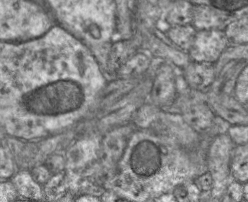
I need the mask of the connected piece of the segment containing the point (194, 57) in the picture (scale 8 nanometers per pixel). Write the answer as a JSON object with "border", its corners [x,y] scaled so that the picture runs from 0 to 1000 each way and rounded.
{"border":[[[835,144],[790,153],[754,257],[774,302],[867,312],[915,233],[919,193],[899,144]]]}

